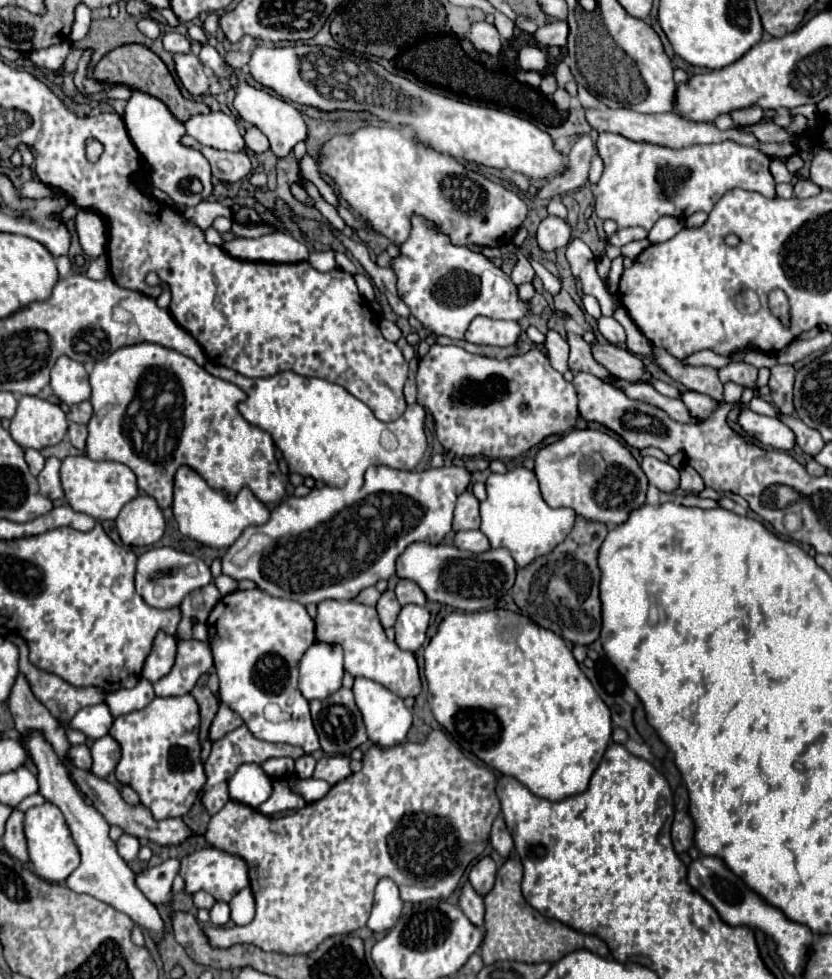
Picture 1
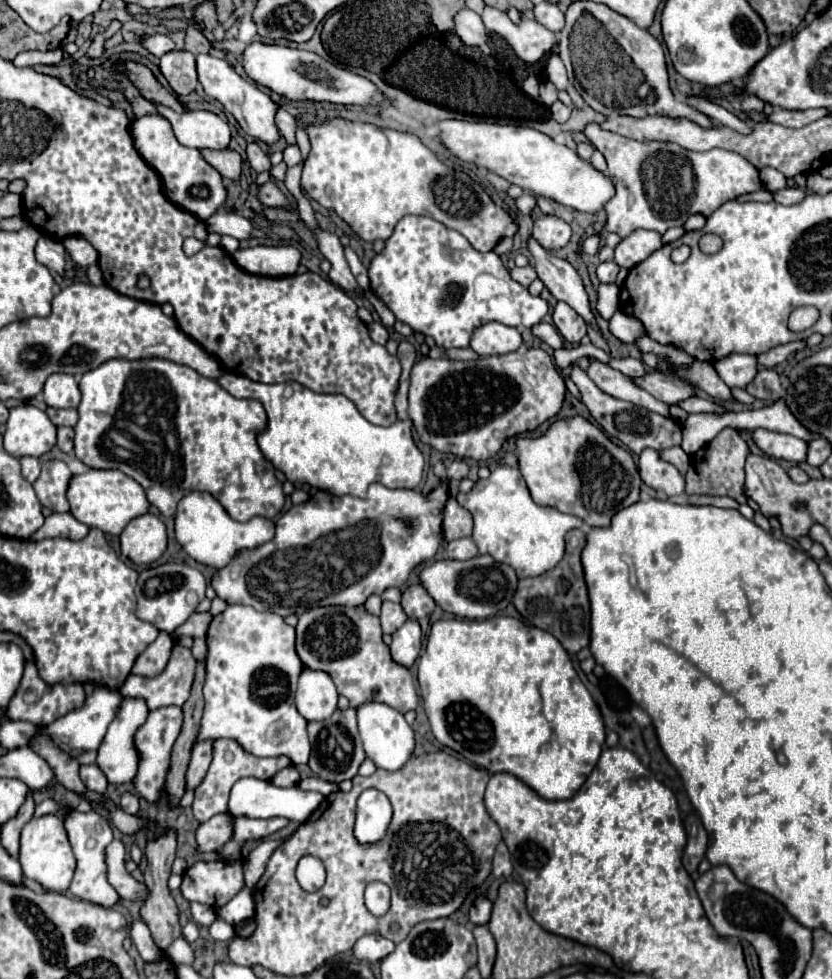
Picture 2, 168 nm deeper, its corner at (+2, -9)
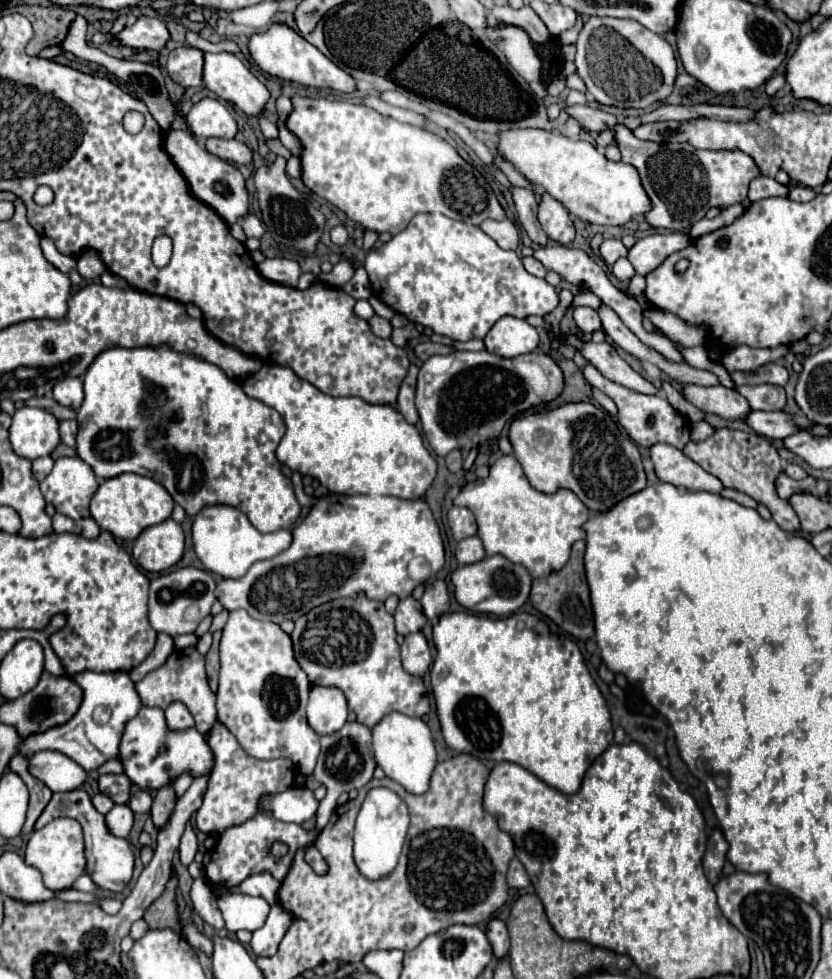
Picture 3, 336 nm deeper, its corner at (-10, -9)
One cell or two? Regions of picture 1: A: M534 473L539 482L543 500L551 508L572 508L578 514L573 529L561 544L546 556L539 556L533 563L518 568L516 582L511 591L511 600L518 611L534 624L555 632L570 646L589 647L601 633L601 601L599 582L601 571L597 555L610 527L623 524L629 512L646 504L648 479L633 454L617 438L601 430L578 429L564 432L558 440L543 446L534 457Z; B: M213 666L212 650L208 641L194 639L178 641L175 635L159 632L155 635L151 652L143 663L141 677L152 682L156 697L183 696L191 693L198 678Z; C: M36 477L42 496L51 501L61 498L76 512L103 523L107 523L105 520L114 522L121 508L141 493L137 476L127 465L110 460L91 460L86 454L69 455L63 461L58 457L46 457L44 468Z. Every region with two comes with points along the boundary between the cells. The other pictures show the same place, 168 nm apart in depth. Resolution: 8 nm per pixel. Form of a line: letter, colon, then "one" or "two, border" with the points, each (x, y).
A: two, border (578, 515), (584, 516), (587, 519), (601, 521), (609, 527)
B: two, border (178, 641), (172, 666), (160, 678), (152, 682)
C: two, border (62, 461), (60, 463), (59, 479), (64, 499)

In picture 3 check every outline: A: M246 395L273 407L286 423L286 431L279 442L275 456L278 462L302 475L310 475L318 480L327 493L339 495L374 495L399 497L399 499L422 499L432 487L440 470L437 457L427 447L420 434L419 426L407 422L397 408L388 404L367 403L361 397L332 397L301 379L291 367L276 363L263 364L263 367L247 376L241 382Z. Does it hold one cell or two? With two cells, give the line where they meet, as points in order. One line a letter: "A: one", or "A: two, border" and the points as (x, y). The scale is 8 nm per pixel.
A: one

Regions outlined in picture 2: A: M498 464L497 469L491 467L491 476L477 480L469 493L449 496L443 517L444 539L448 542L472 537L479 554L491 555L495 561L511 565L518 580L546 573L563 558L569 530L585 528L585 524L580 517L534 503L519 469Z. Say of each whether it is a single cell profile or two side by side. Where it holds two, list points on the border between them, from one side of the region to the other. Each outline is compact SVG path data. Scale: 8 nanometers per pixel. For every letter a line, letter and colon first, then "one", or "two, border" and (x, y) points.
A: two, border (456, 497), (456, 500), (472, 517), (472, 536)

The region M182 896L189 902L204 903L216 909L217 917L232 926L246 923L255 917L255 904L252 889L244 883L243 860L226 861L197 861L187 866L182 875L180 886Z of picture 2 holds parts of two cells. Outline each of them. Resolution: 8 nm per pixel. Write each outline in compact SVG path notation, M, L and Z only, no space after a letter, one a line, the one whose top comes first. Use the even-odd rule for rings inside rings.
M242 859L197 861L183 873L180 892L189 902L204 903L217 910L227 905L244 886Z
M244 886L243 890L235 895L227 905L217 909L217 917L232 926L237 923L246 923L255 917L255 904L252 889Z

